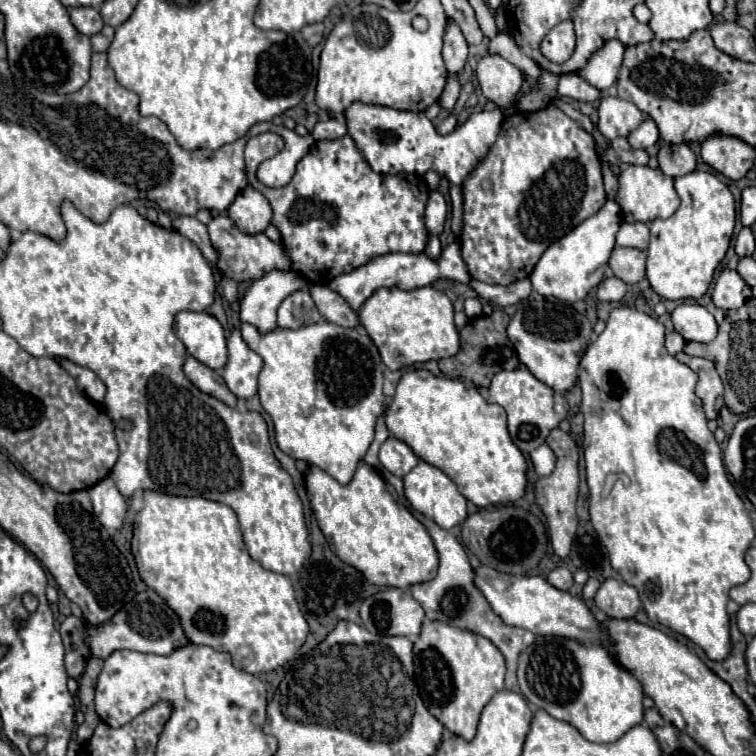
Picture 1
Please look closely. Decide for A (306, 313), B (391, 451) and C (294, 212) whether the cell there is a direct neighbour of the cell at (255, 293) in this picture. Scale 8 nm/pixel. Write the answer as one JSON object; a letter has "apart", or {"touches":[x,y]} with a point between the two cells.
{"A":{"touches":[282,301]},"B":"apart","C":{"touches":[300,275]}}

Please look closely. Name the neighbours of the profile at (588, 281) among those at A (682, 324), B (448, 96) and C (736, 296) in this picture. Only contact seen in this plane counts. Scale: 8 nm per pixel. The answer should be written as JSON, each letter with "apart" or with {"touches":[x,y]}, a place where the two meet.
{"A":"apart","B":"apart","C":"apart"}

